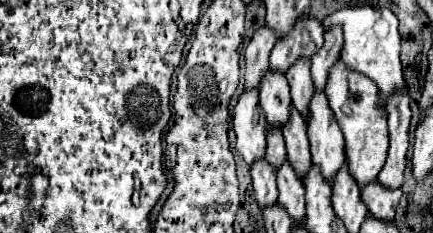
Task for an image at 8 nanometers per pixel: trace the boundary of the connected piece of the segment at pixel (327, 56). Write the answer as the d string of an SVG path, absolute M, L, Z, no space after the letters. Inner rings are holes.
M331 30L331 34L325 34L325 44L321 50L315 52L311 58L311 78L315 84L315 90L325 92L329 70L339 62L339 50L343 46L343 34L339 30Z

